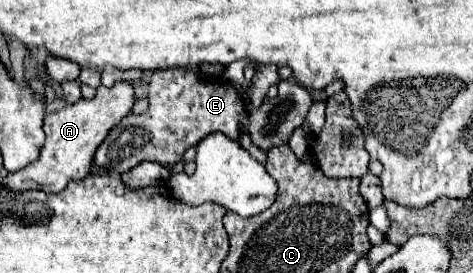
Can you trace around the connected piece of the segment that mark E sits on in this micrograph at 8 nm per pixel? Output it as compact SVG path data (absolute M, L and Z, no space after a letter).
M163 69L155 71L149 81L149 109L143 115L129 113L123 117L99 145L93 165L125 173L143 161L155 161L161 165L175 165L183 153L197 145L205 135L221 131L231 139L239 139L239 117L245 109L237 91L225 83L201 83L193 69Z

